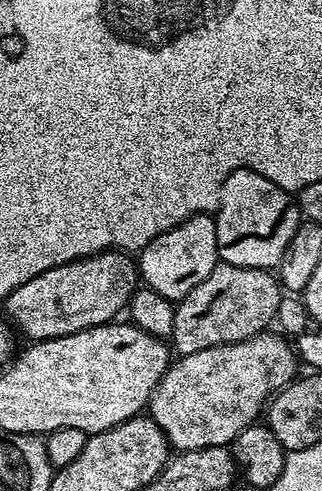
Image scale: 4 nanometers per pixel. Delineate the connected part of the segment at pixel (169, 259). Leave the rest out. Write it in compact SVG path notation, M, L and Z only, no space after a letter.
M210 218L183 220L178 226L158 234L154 242L140 249L138 253L138 276L147 287L154 289L162 298L179 302L183 300L198 282L206 282L216 269L220 256L217 253L217 240L214 239Z

